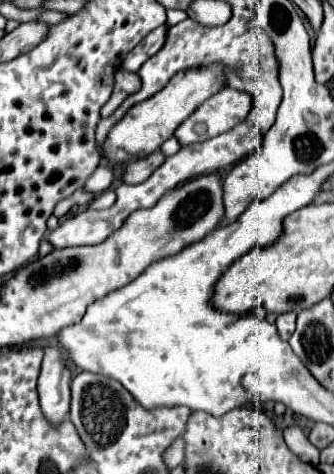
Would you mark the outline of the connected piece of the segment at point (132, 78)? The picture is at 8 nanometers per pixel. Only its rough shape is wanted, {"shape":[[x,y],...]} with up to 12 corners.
{"shape":[[116,73],[114,93],[100,117],[110,115],[140,87],[138,73]]}

